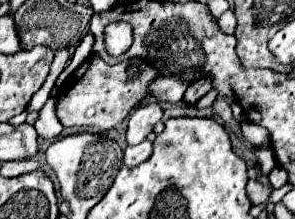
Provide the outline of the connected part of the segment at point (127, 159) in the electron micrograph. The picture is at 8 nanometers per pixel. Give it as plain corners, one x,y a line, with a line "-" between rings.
144,140
142,144
136,144
136,146
128,146
124,150
124,164
126,166
138,166
142,164
144,160
148,160
152,156
152,142
150,140

